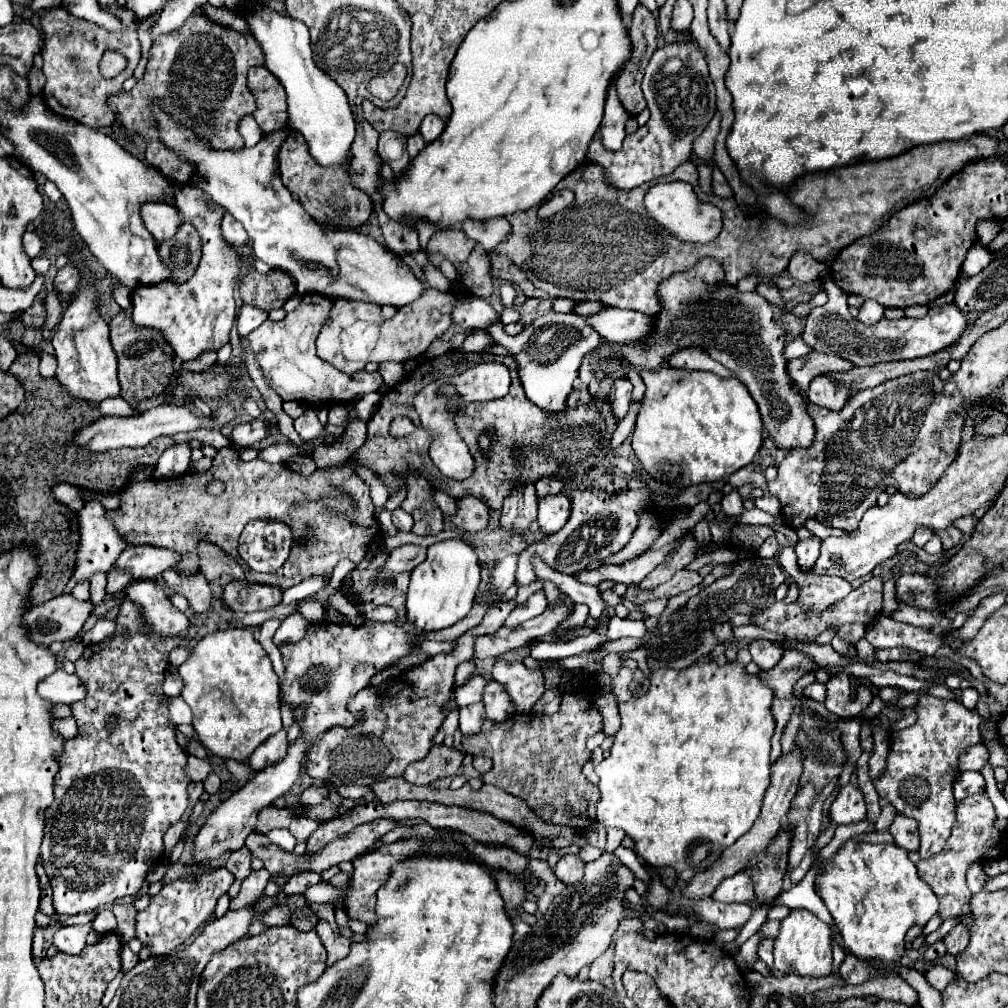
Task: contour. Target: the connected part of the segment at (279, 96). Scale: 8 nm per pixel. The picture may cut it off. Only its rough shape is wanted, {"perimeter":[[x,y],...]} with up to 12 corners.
{"perimeter":[[265,66],[249,70],[263,134],[287,128],[287,94]]}

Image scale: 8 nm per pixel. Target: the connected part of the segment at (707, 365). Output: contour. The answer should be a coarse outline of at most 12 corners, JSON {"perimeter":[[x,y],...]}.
{"perimeter":[[701,348],[675,352],[671,366],[709,370],[722,377],[735,377],[731,370],[713,362]]}

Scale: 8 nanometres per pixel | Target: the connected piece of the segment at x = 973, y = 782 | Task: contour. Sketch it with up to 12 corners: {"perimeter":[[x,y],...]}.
{"perimeter":[[961,772],[955,780],[955,800],[981,792],[981,772]]}

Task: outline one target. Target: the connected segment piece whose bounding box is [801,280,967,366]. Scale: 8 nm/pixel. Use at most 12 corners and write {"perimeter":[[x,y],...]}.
{"perimeter":[[831,280],[801,338],[855,366],[951,346],[967,326],[953,304],[919,320],[851,316]]}

